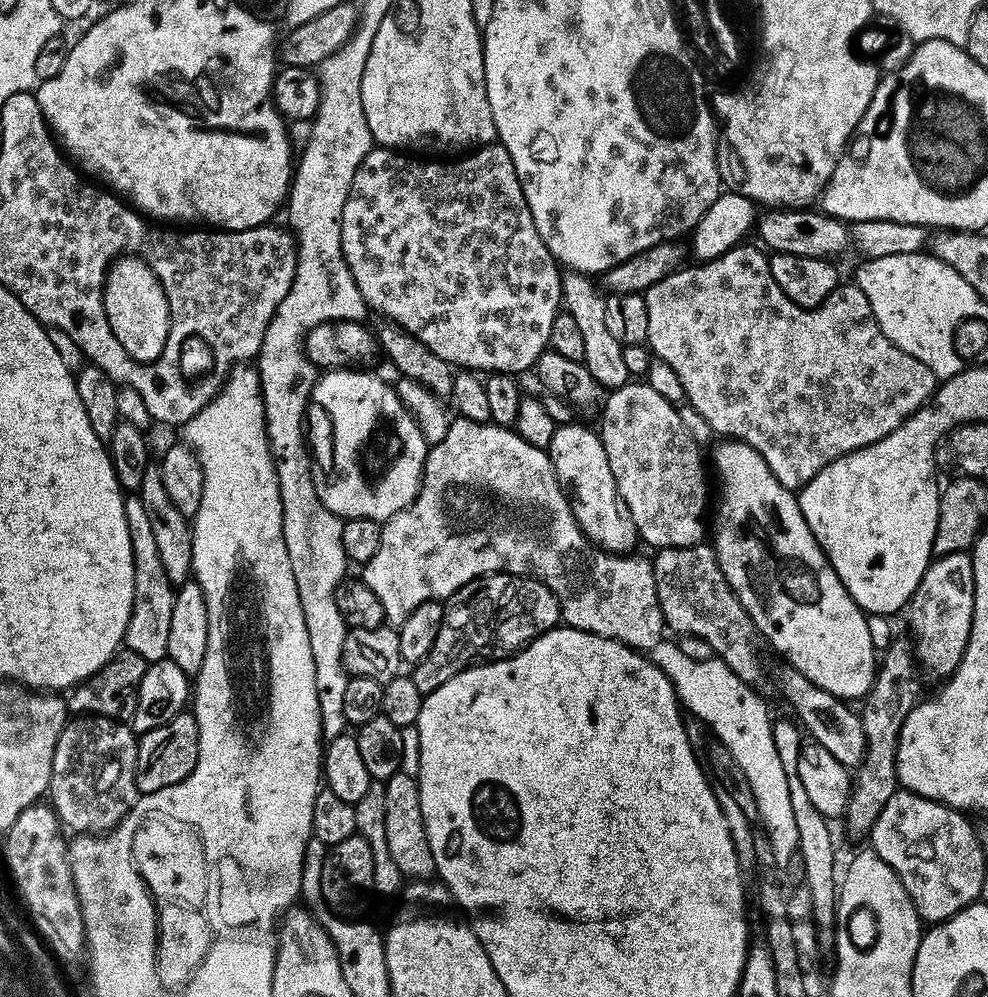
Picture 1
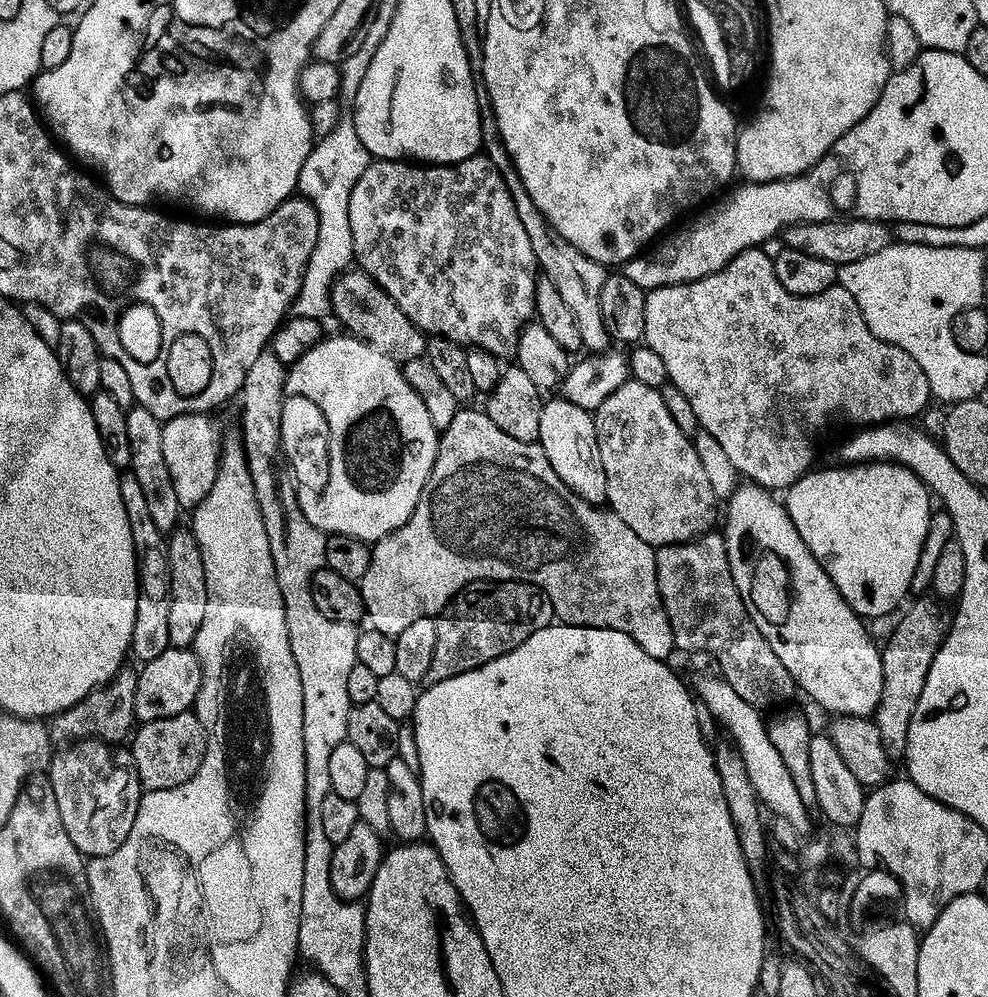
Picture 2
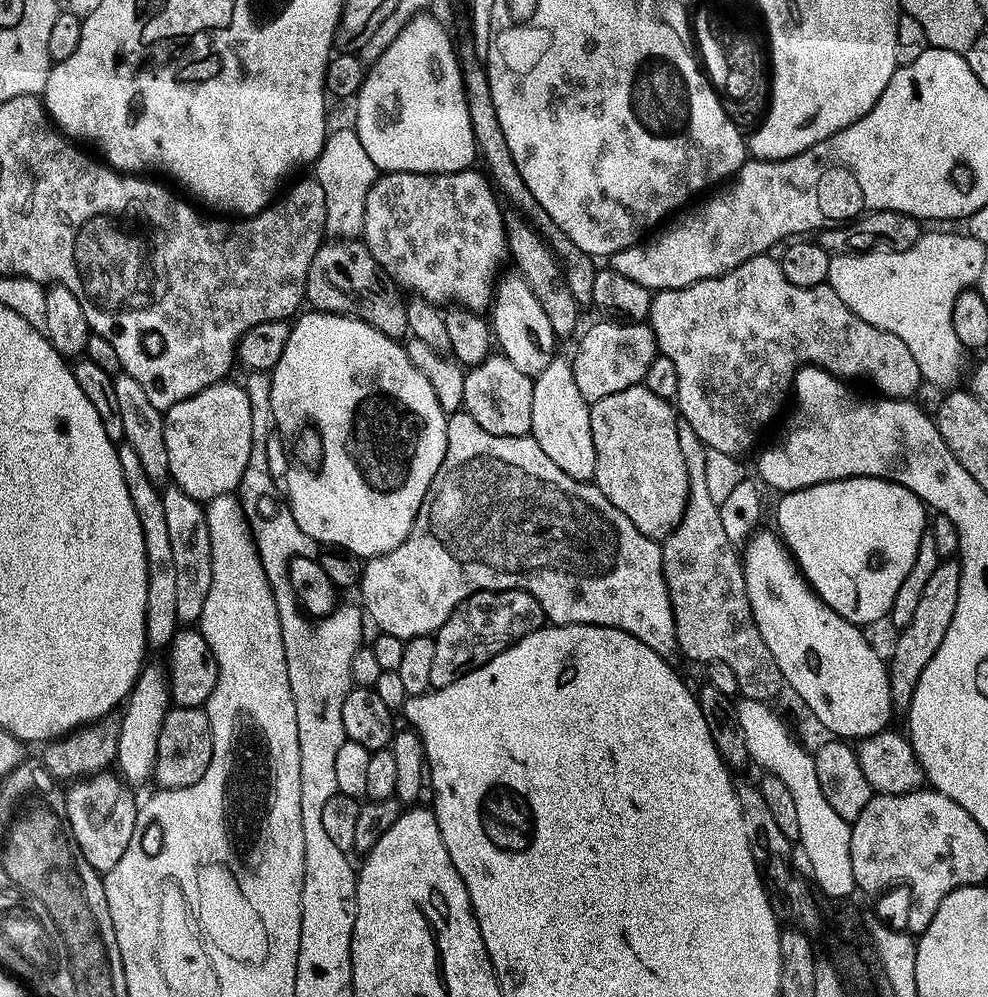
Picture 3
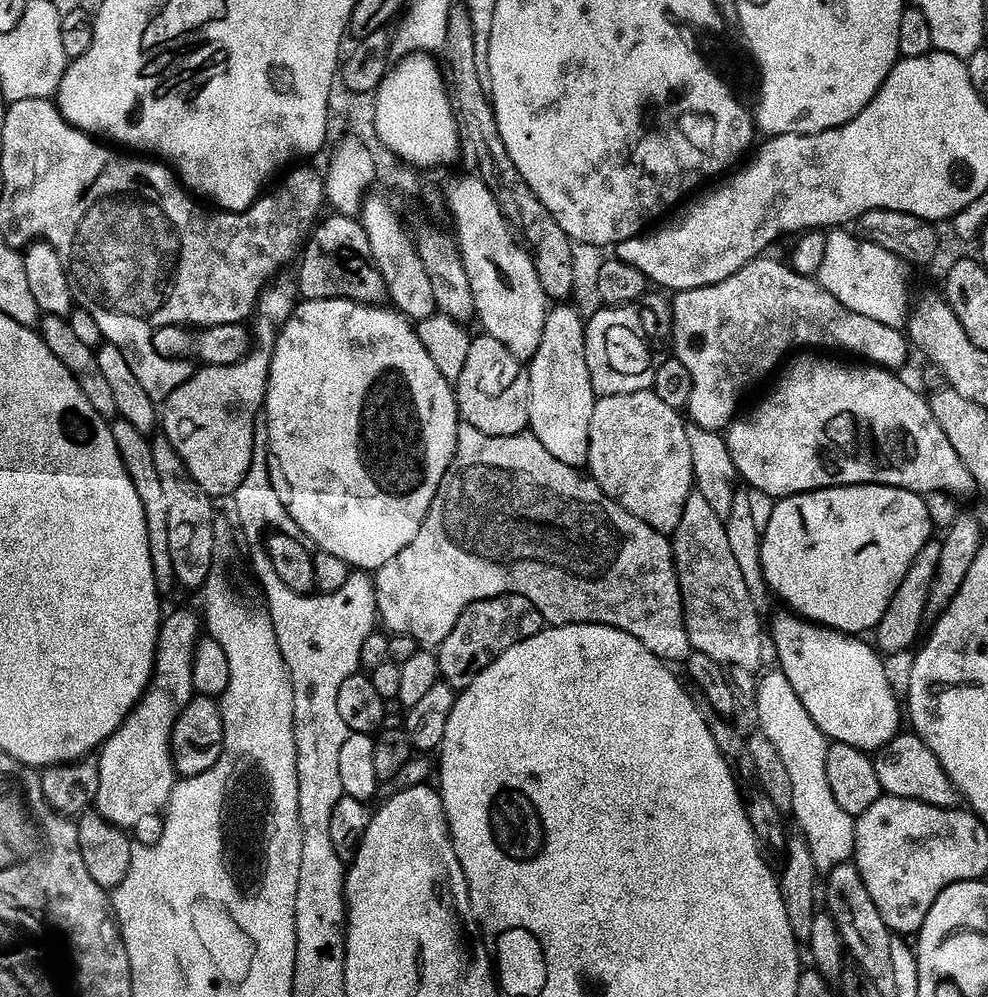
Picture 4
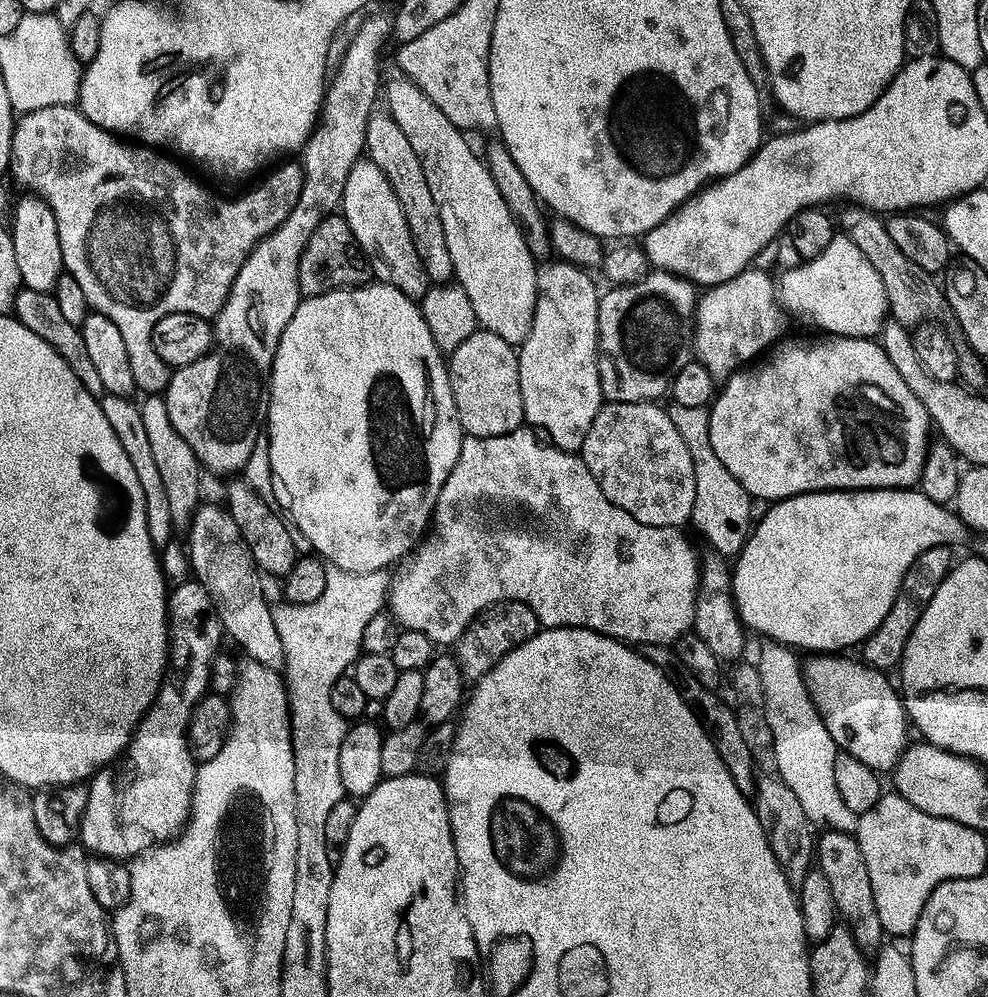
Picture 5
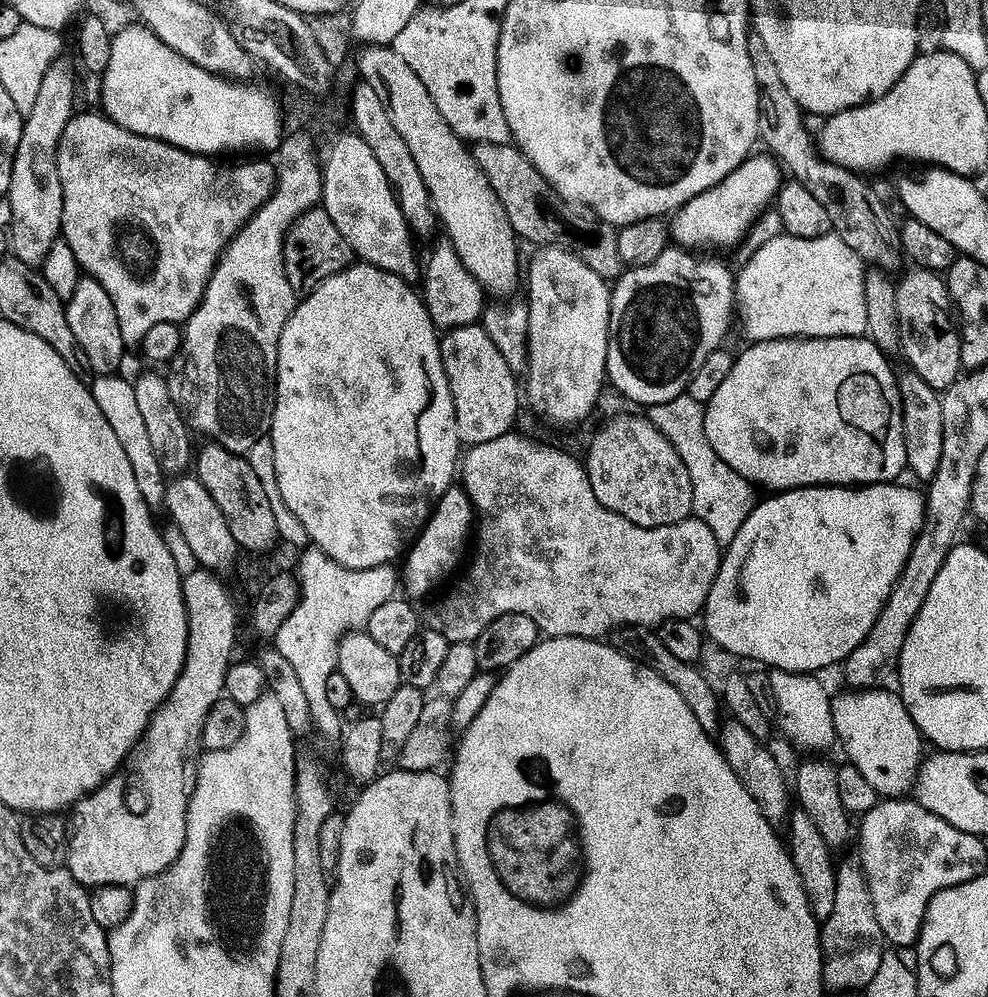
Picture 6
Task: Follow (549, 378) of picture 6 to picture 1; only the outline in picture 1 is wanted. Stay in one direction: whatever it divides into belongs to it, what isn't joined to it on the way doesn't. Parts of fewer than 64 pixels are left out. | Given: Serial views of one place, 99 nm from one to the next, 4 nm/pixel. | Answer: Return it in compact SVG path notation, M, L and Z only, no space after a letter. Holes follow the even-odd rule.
M579 422L557 427L546 449L552 460L560 487L570 497L572 514L580 529L595 547L613 554L628 554L638 544L636 527L628 517L628 509L620 501L614 474L610 471L610 458L602 446L599 435Z

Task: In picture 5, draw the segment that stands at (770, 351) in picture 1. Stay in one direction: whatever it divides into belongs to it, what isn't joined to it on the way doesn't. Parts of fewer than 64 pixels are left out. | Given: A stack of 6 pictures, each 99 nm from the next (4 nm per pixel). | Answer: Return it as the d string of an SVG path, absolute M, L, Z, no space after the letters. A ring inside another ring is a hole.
M749 266L726 282L711 285L705 291L708 293L697 299L694 356L706 366L706 370L710 370L717 382L723 382L732 373L741 371L743 360L755 361L785 335L786 316L778 299L778 284L770 277L767 271Z

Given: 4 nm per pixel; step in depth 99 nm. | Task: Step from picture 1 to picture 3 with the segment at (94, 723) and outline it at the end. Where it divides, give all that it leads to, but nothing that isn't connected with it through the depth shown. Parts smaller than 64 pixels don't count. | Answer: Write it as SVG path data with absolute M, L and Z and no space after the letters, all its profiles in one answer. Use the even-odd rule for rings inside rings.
M97 770L69 783L63 793L68 825L78 842L78 850L82 850L82 858L86 858L86 862L90 862L90 866L95 872L103 874L114 870L118 858L122 858L122 854L126 854L126 846L130 846L130 842L137 835L136 800L132 797L131 791L133 792L133 789L115 771Z

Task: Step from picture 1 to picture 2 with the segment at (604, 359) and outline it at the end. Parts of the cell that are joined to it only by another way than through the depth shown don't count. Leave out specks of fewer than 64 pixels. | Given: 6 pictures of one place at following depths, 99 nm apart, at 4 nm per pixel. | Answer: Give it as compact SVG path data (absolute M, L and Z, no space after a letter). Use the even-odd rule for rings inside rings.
M482 84L477 85L476 94L480 121L482 122L483 142L481 147L483 153L502 174L503 181L506 182L507 189L510 190L511 197L514 198L515 210L518 212L522 226L525 227L526 234L529 235L530 246L533 247L537 267L541 270L543 277L557 287L558 294L565 300L566 306L570 306L574 319L578 322L578 331L582 333L584 348L592 354L609 351L610 337L606 330L606 322L602 322L602 309L598 307L602 285L608 275L607 267L594 262L588 255L582 254L576 246L571 245L566 238L550 228L548 220L535 206L530 194L526 193L521 176L513 166L508 151L505 150L504 143L500 138L500 131L497 128L496 116L493 114L492 104L489 102L488 92Z

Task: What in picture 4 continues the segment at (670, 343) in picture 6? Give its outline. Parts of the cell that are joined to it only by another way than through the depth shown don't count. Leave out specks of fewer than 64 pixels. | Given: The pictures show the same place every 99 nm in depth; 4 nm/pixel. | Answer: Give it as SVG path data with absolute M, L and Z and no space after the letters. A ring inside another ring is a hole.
M649 294L634 304L597 307L584 326L584 349L590 382L597 397L647 391L658 366L668 358L672 307L665 298Z

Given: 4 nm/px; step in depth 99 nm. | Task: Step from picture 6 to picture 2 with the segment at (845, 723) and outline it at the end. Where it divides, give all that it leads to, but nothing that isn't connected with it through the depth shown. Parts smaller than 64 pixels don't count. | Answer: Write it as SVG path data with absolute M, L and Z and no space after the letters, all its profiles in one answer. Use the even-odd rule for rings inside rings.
M740 482L726 500L728 513L722 516L722 535L734 586L754 625L793 675L801 693L805 692L818 707L836 716L871 717L878 706L878 698L882 698L881 649L868 637L865 621L842 598L834 582L830 582L820 560L814 558L806 542L802 542L783 503L772 496L775 495L761 484Z

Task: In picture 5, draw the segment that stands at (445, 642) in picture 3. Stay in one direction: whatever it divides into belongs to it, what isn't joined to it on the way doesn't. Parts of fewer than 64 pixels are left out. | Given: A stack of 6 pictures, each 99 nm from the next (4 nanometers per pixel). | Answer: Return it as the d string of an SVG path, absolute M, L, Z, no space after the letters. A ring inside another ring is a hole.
M499 600L497 604L484 609L474 617L472 625L454 645L454 655L465 681L475 682L490 674L490 670L502 662L510 649L522 646L522 642L534 638L541 628L534 610L517 600Z

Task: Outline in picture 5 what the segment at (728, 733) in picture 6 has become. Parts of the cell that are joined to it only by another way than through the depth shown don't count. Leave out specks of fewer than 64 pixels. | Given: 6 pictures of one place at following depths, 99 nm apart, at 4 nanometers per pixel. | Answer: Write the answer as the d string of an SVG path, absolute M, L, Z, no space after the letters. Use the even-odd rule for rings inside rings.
M764 774L760 777L755 783L756 795L752 802L756 817L766 829L768 845L771 846L776 860L787 874L788 880L792 885L799 886L811 871L816 856L816 836L812 834L814 825L806 817L801 802L786 786L784 780L772 774Z

